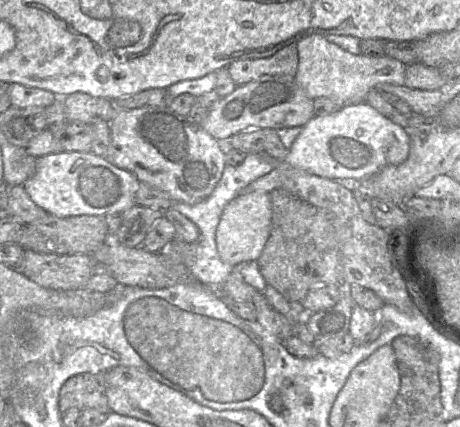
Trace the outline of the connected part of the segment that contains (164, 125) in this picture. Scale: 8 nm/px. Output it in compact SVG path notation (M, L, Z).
M170 107L118 109L110 128L112 164L131 172L141 183L167 193L174 202L202 202L222 177L226 166L223 143Z

